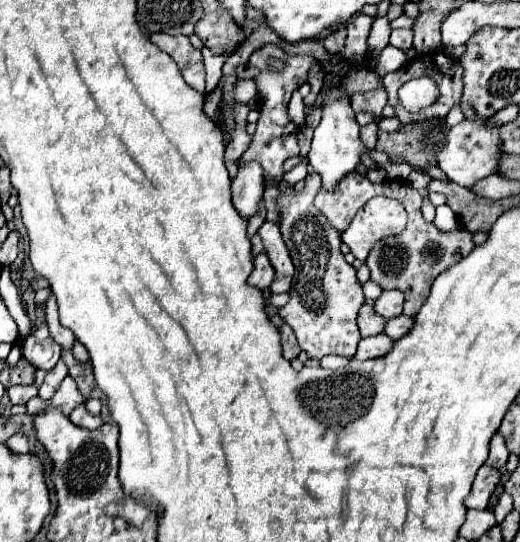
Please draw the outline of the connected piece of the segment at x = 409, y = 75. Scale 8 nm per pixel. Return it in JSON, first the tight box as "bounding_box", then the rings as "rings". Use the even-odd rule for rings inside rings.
{"bounding_box":[382,54,464,122],"rings":[[[430,54],[430,58],[428,56],[420,56],[420,58],[414,58],[414,60],[408,60],[400,70],[396,70],[396,72],[392,72],[392,74],[388,74],[388,76],[384,76],[382,78],[382,82],[384,82],[384,88],[386,88],[386,92],[388,92],[388,104],[394,108],[394,116],[400,120],[400,122],[416,122],[416,120],[426,120],[426,118],[446,118],[446,114],[452,110],[452,106],[456,106],[456,104],[460,104],[460,96],[462,96],[462,74],[464,74],[464,70],[462,70],[462,64],[458,62],[458,60],[454,60],[454,66],[450,64],[450,62],[446,62],[448,58],[444,56],[444,54]],[[420,76],[432,76],[434,80],[436,80],[436,84],[438,84],[438,88],[440,88],[440,98],[438,98],[438,102],[434,104],[434,106],[430,106],[430,108],[426,108],[426,110],[420,110],[418,114],[410,114],[410,112],[406,112],[402,106],[398,106],[398,96],[396,96],[396,92],[398,92],[398,86],[402,86],[404,82],[408,82],[408,80],[412,80],[412,78],[420,78]]]}

